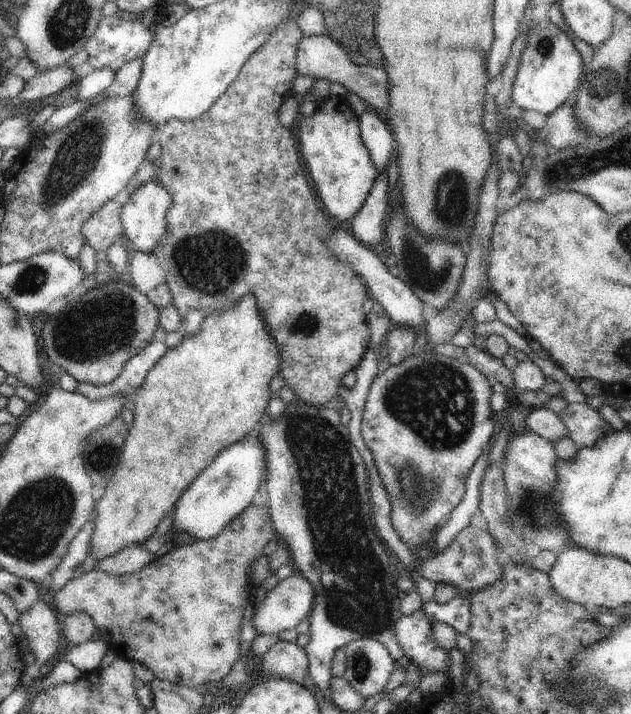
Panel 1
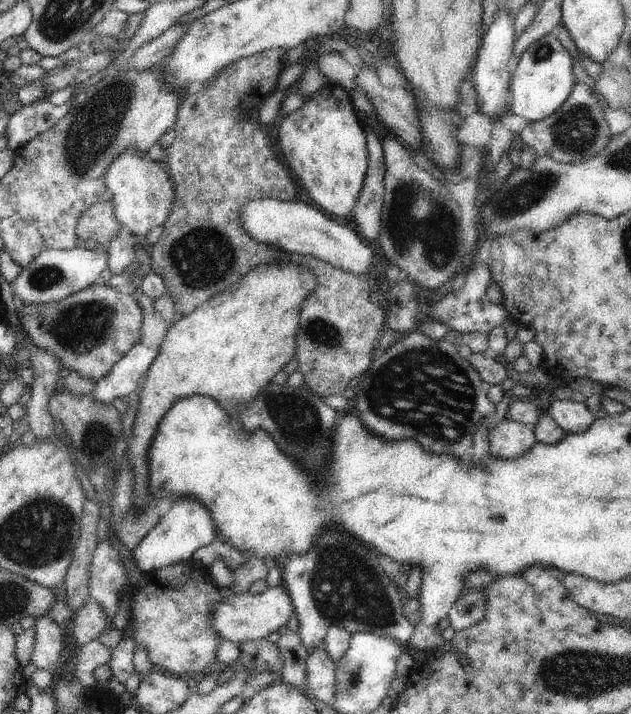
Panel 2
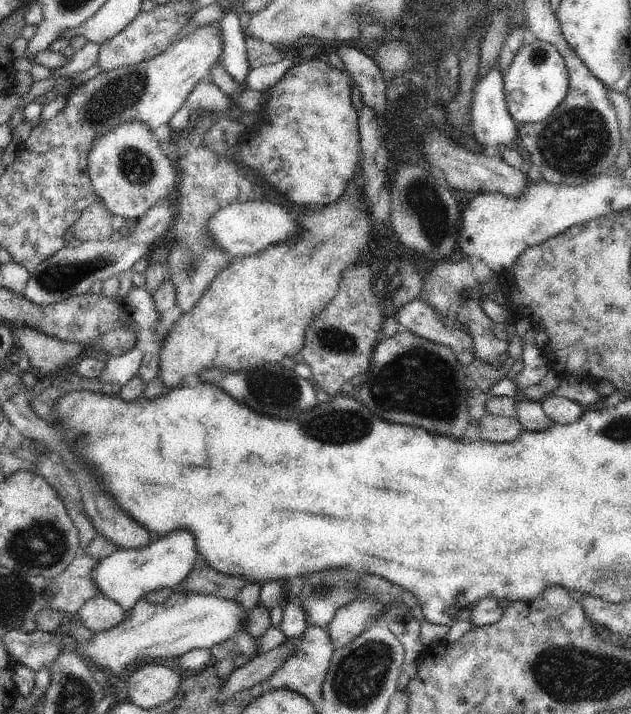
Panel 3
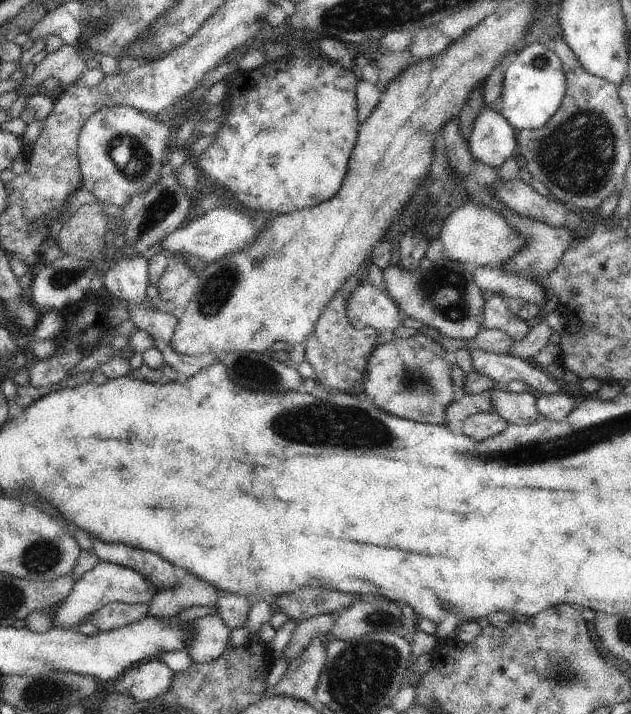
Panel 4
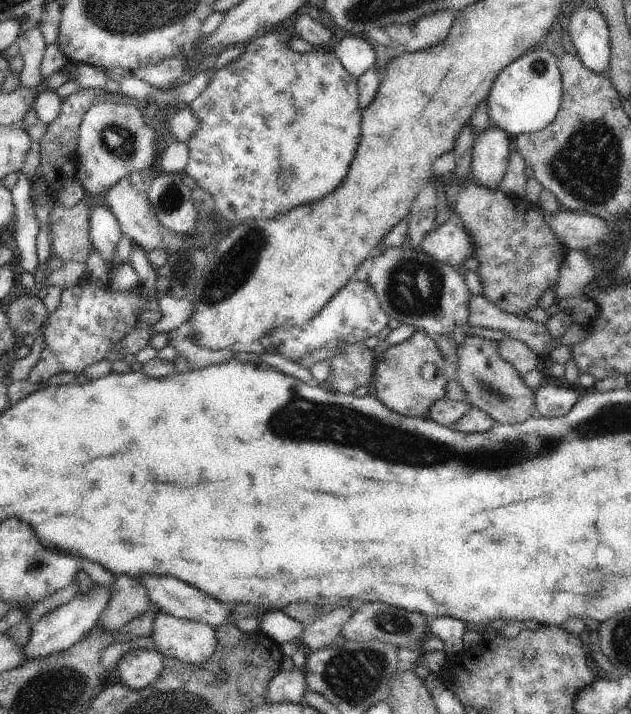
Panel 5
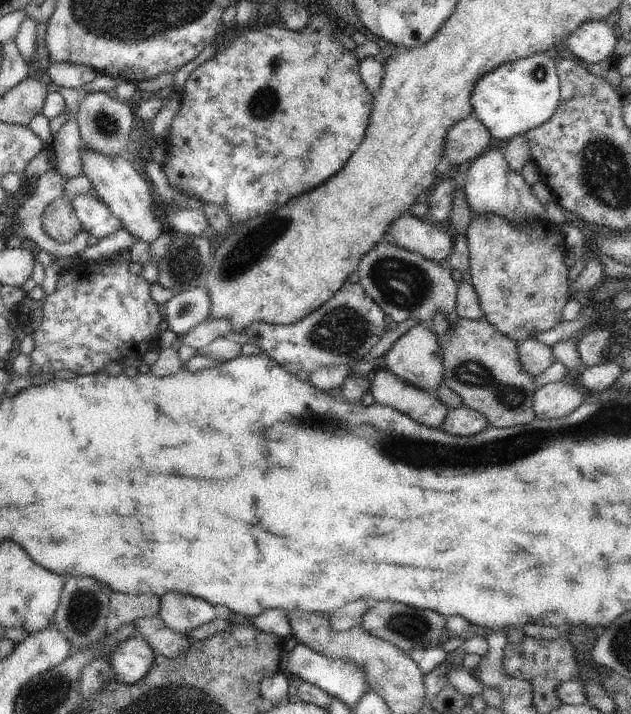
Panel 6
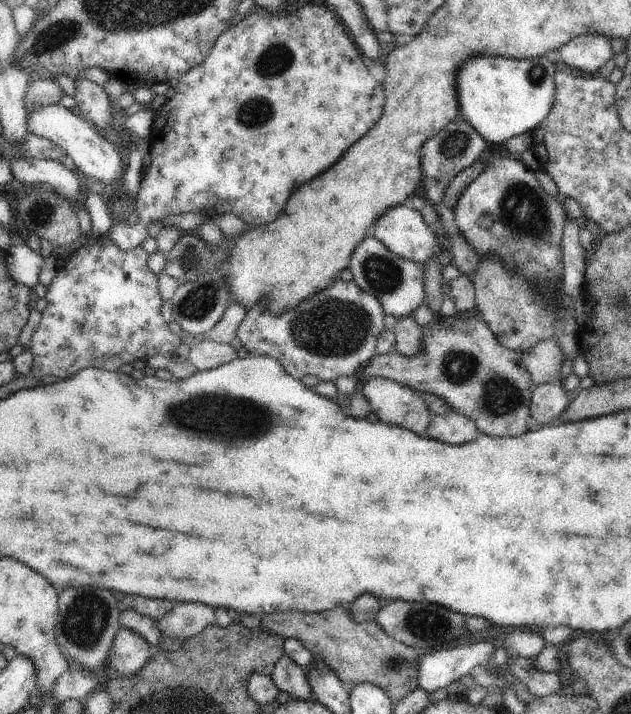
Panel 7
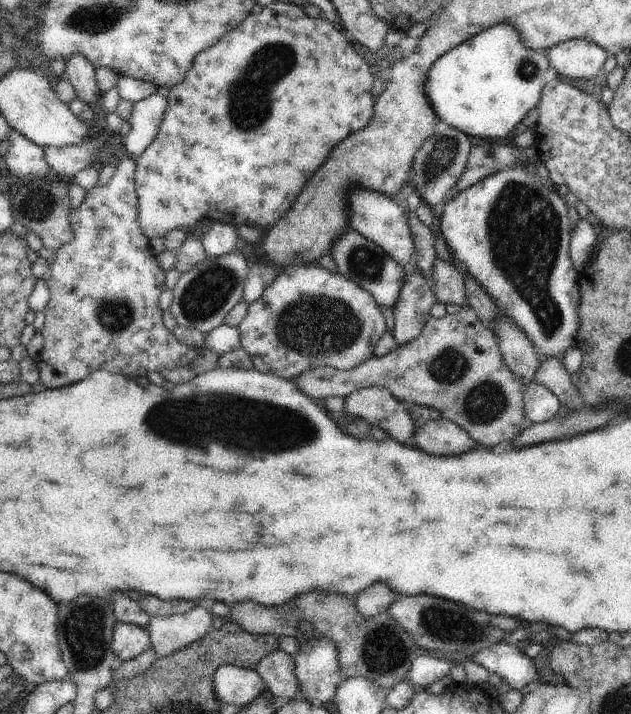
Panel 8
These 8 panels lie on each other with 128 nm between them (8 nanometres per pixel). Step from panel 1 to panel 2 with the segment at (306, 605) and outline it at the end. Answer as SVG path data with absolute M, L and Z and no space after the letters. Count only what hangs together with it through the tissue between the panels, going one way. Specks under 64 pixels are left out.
M284 584L276 588L269 588L264 594L239 594L227 593L224 600L220 600L212 608L212 630L226 642L242 643L270 636L272 632L283 631L288 620L295 616L294 604Z

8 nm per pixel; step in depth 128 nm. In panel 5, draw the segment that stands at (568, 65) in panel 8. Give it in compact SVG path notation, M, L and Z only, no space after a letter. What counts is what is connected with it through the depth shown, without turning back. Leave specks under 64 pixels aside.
M580 8L570 16L568 34L584 66L595 73L607 73L612 54L611 32L602 11Z

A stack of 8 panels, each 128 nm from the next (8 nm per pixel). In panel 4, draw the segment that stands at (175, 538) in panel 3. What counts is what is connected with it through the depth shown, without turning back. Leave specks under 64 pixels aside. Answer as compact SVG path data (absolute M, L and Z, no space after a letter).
M100 561L92 570L84 573L82 577L75 582L72 592L68 594L68 598L54 607L50 613L52 614L52 628L62 628L62 630L77 629L80 624L84 624L88 620L90 614L98 612L100 608L108 606L113 602L124 602L126 604L146 604L154 598L154 590L140 572L134 572L132 568L124 568L118 566L114 562Z

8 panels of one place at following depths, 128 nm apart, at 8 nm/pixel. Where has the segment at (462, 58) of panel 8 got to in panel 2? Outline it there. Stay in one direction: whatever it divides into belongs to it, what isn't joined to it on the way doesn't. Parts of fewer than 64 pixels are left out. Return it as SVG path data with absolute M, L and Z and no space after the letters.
M554 31L550 32L536 42L532 42L524 50L520 62L511 72L509 80L509 94L512 97L512 100L509 100L511 114L518 114L530 122L544 120L568 100L574 84L576 84L576 77L572 56L560 44L557 34Z

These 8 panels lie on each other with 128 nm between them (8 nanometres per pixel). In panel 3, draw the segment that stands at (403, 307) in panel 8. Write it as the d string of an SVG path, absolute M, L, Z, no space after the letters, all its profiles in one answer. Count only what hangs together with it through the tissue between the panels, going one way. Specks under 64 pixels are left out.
M400 330L394 336L382 338L373 352L371 367L363 378L355 396L369 406L374 414L388 422L412 424L428 430L430 434L448 436L454 440L464 440L464 432L470 424L468 412L468 371L460 364L455 351L448 346L438 344L410 330Z

